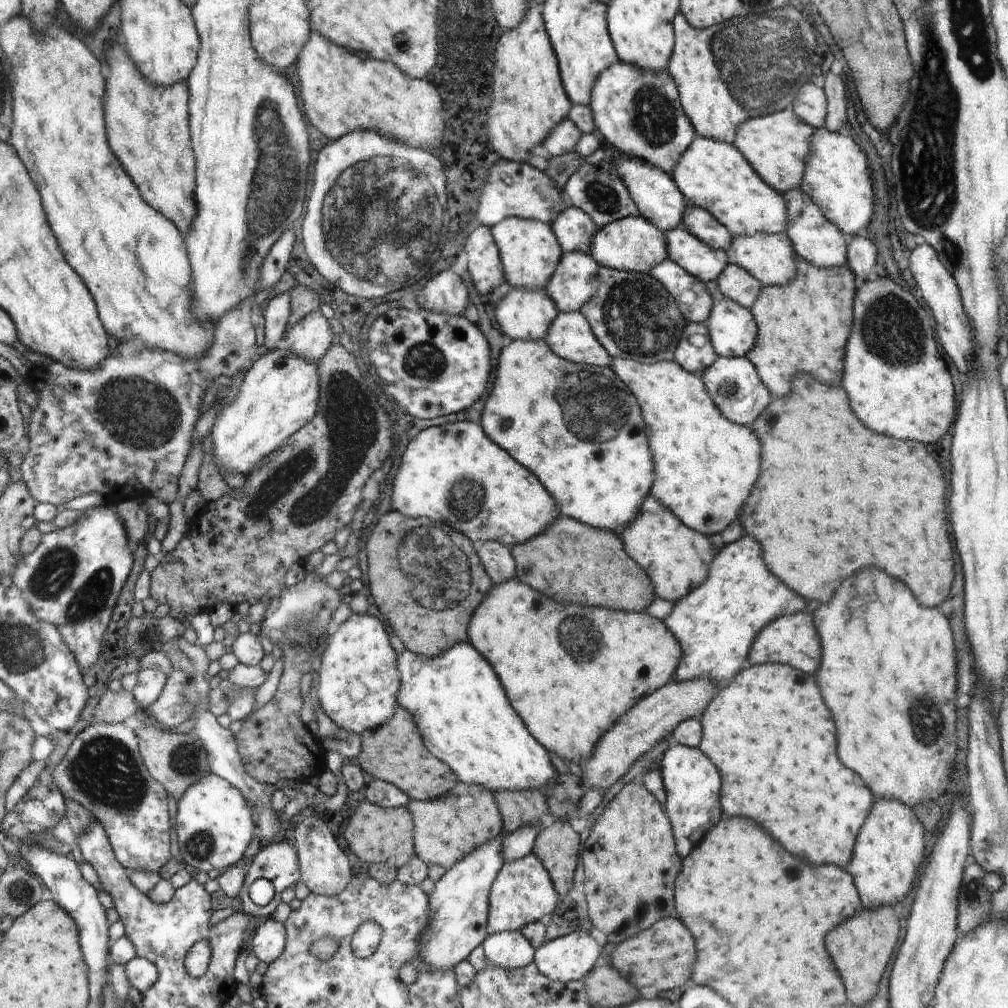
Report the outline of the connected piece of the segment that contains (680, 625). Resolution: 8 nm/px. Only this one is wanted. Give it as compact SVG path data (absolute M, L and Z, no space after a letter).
M744 534L739 540L724 545L709 567L709 577L698 589L691 590L686 597L675 603L672 612L662 621L679 639L684 658L676 670L674 680L691 681L694 677L708 675L720 687L732 680L740 668L747 665L747 658L760 632L772 621L794 613L810 612L812 602L804 602L786 584L776 580L774 572L767 566L764 550L757 538Z

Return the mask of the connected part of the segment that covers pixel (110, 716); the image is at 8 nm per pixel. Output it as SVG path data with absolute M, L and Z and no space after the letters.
M122 688L118 691L108 689L95 706L92 715L95 724L130 723L139 712L135 695Z

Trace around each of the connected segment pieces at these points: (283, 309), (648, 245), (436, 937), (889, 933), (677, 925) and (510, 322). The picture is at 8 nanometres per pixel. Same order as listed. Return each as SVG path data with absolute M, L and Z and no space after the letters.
M290 292L278 293L263 310L265 318L265 347L267 351L278 348L279 340L285 335L291 315Z
M642 216L626 217L598 228L591 254L602 268L648 273L669 258L669 248L665 231L661 231L650 220Z
M497 837L467 854L435 884L432 914L424 916L425 928L419 938L419 955L432 971L453 970L486 940L491 888L504 864L502 839Z
M890 905L879 911L863 908L856 917L844 922L844 926L838 926L826 934L826 950L832 954L836 968L844 978L844 986L848 986L848 998L852 998L854 1006L868 1004L876 996L878 982L888 966L890 956L894 954L894 946L900 936L898 919Z
M676 916L661 918L650 929L618 943L608 962L636 988L656 985L661 991L682 988L692 978L697 958L695 937L687 925Z
M513 288L495 306L496 320L510 340L544 341L558 316L555 301L544 290Z

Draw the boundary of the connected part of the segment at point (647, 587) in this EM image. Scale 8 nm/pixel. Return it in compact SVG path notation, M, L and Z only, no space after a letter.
M560 515L544 533L520 545L512 545L510 549L517 564L516 578L520 582L566 604L578 602L584 606L606 606L606 608L640 613L646 610L656 598L660 598L660 595L656 594L652 578L639 565L639 562L627 553L624 542L618 536L610 532L600 532L600 529L590 528L584 522L578 522L570 517Z

